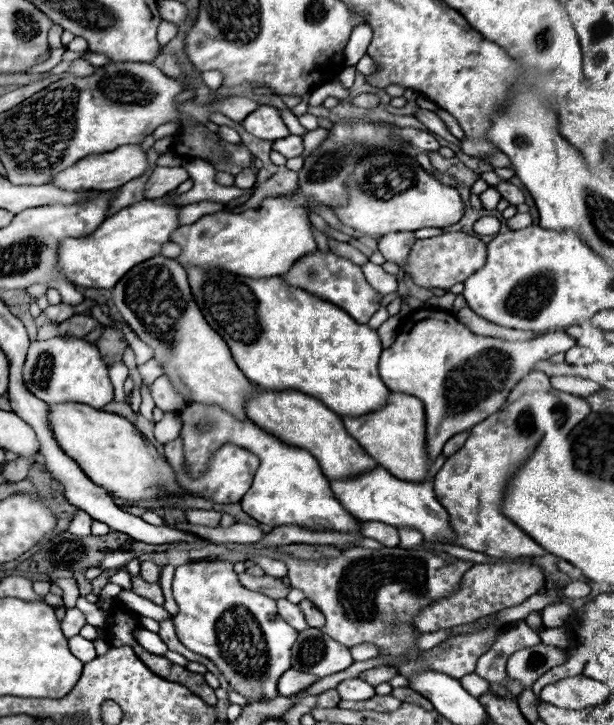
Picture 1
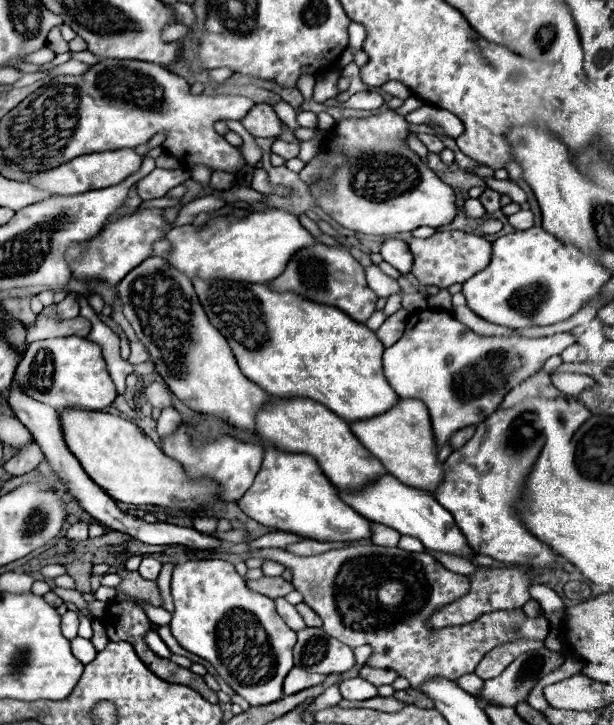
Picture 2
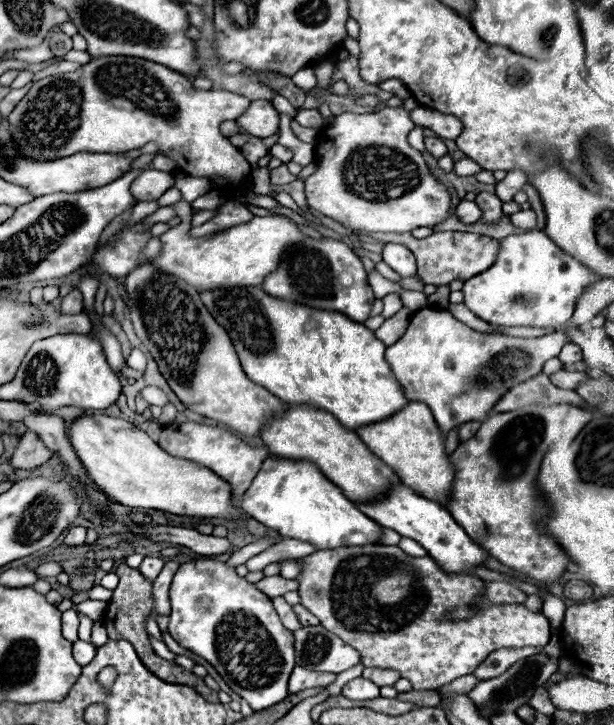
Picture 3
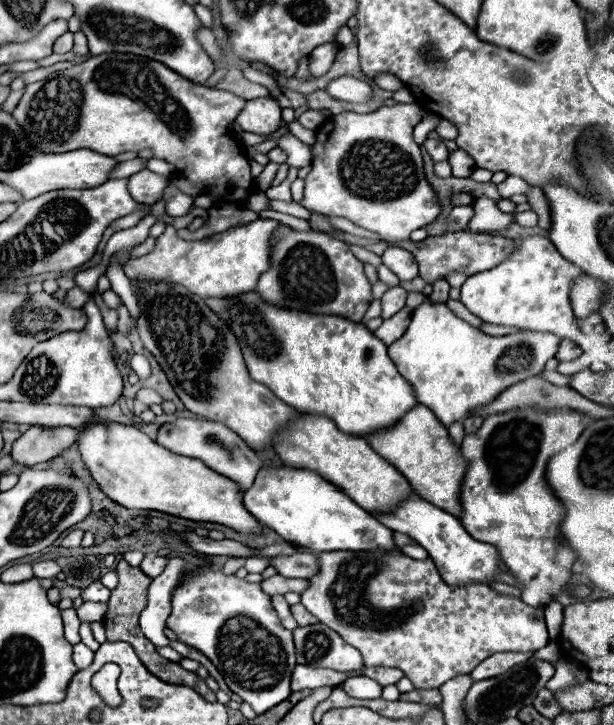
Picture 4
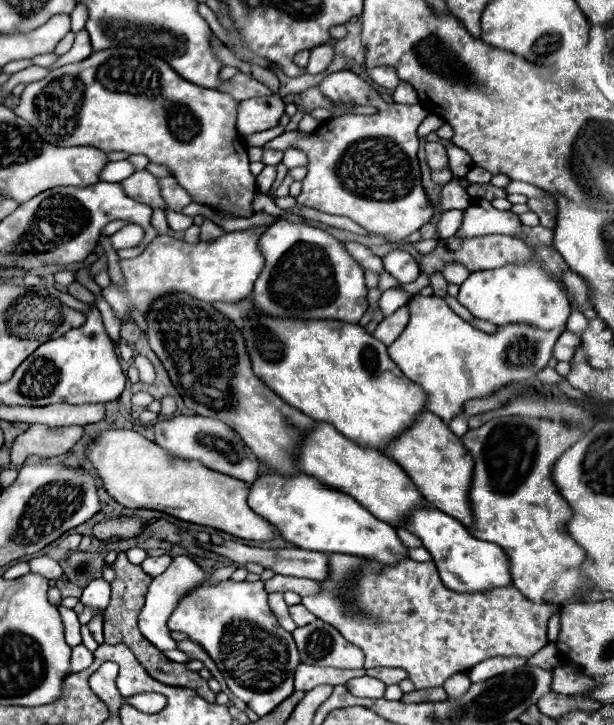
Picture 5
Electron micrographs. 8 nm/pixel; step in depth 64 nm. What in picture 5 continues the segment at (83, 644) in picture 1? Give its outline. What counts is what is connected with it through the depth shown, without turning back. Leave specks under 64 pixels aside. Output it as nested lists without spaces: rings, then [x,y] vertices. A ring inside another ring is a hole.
[[[78,644],[78,646],[74,646],[72,648],[72,664],[70,664],[70,674],[74,674],[74,672],[80,672],[80,670],[86,670],[90,664],[92,664],[92,652],[86,648],[86,646],[82,646],[82,644]]]

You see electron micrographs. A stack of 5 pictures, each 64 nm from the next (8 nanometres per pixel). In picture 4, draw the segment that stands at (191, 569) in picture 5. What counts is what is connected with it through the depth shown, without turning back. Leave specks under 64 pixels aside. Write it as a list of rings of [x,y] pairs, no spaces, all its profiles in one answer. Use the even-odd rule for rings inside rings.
[[[170,558],[164,572],[150,584],[148,606],[140,614],[140,628],[154,646],[168,646],[164,626],[170,616],[170,594],[186,568],[188,564],[182,558]]]

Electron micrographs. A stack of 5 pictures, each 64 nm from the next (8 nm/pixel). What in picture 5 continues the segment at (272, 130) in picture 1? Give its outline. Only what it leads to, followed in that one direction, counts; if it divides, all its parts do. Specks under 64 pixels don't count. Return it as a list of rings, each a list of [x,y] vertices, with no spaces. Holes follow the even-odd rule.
[[[278,94],[242,100],[238,106],[236,128],[240,134],[248,136],[254,132],[264,132],[276,128],[284,114],[284,102]]]

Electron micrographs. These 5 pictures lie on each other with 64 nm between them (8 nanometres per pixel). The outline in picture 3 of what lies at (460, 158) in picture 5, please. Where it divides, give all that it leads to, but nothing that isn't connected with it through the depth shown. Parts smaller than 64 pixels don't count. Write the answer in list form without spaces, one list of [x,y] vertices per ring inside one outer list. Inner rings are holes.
[[[464,158],[464,160],[458,160],[458,162],[454,164],[454,172],[456,172],[458,176],[472,176],[472,174],[482,172],[482,168],[480,168],[478,164],[474,164],[470,158]]]

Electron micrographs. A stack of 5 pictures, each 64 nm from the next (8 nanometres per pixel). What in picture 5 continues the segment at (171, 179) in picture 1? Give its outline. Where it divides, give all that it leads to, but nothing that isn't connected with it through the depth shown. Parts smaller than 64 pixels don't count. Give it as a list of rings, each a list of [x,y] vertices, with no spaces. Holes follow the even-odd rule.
[[[148,170],[134,172],[130,178],[122,180],[122,186],[130,198],[136,198],[138,202],[144,202],[152,208],[166,208],[166,202],[160,196],[158,178],[152,176]]]

